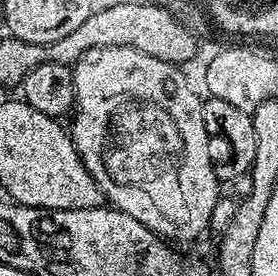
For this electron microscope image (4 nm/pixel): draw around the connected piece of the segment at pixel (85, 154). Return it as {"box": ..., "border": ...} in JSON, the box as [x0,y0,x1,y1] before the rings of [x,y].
{"box":[69,46,221,242],"border":[[[113,46],[112,48],[101,48],[98,51],[89,52],[82,60],[78,61],[73,68],[75,74],[75,106],[73,109],[73,117],[75,116],[75,121],[69,124],[69,131],[71,134],[71,140],[75,143],[75,149],[77,154],[85,166],[89,170],[89,174],[97,182],[97,186],[103,192],[106,203],[113,208],[120,208],[125,214],[129,214],[129,218],[137,218],[137,222],[141,222],[141,226],[145,226],[151,232],[155,232],[161,238],[166,238],[168,241],[176,242],[175,240],[191,240],[194,236],[199,236],[207,228],[207,223],[211,220],[211,215],[215,212],[215,207],[219,204],[219,184],[221,185],[220,177],[217,175],[217,168],[215,172],[215,164],[211,161],[211,143],[213,143],[213,137],[207,130],[207,123],[203,117],[203,100],[201,96],[198,96],[189,85],[183,81],[183,76],[181,73],[180,65],[170,64],[169,62],[161,62],[161,58],[153,58],[153,54],[141,54],[141,50],[133,50],[132,48],[126,48],[125,46]]]}

